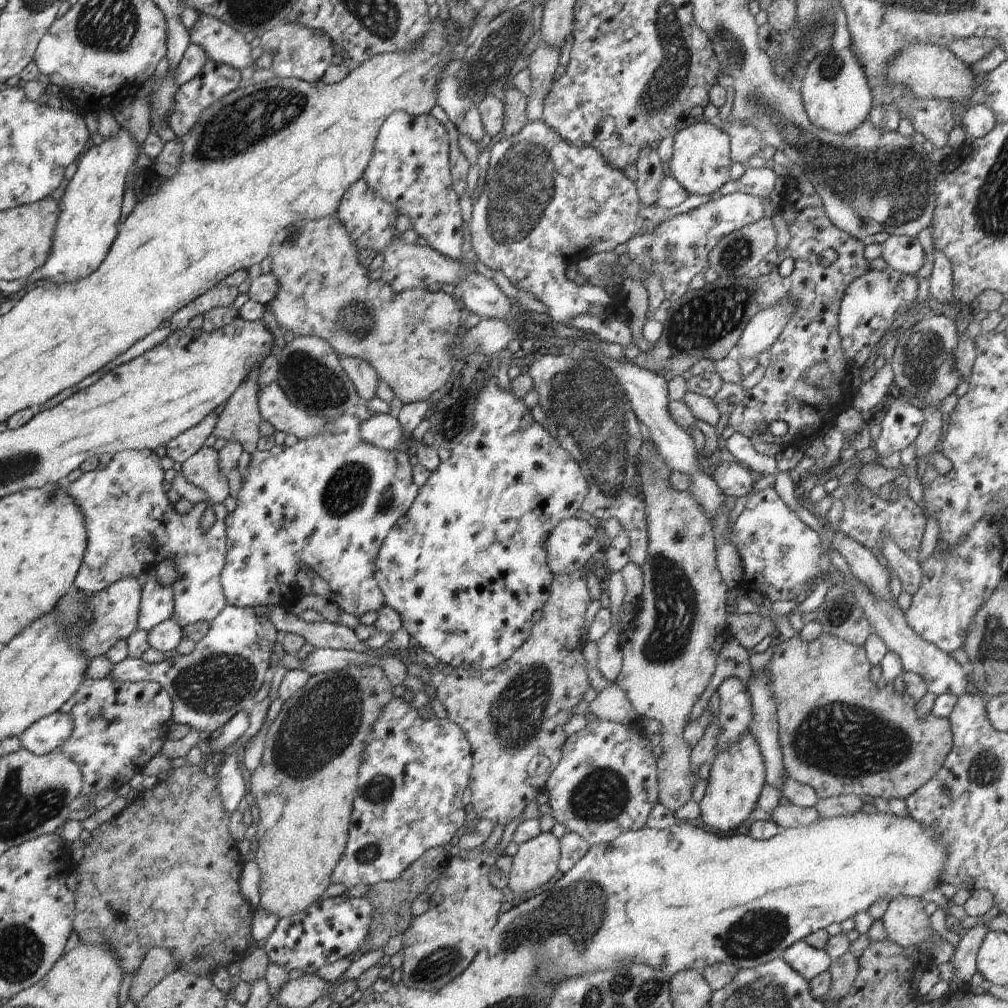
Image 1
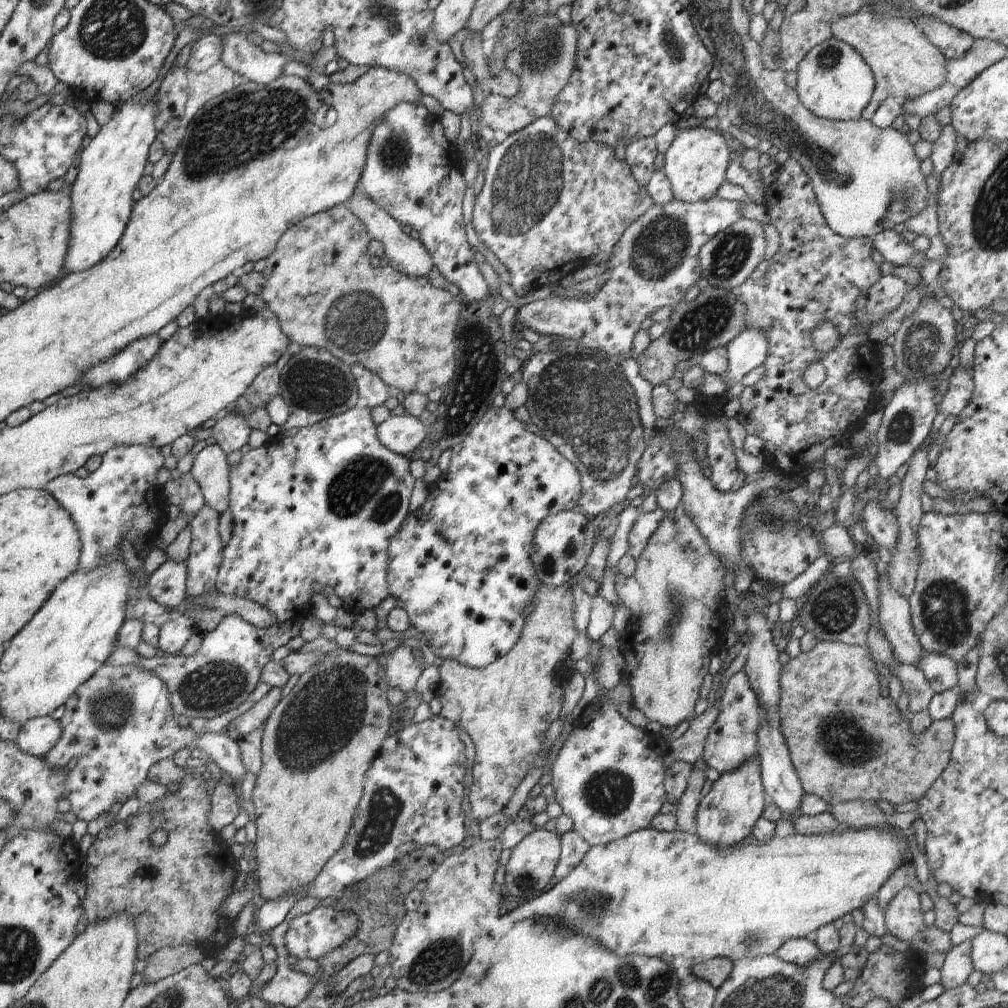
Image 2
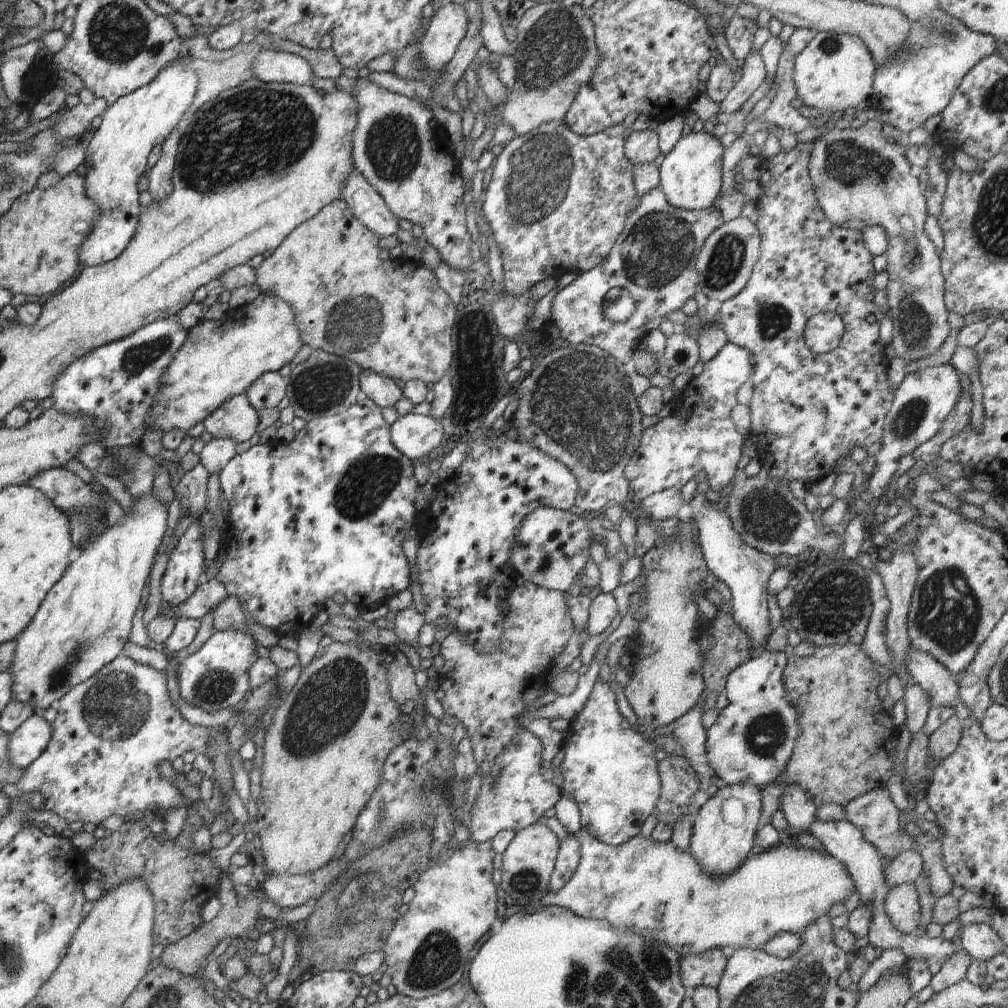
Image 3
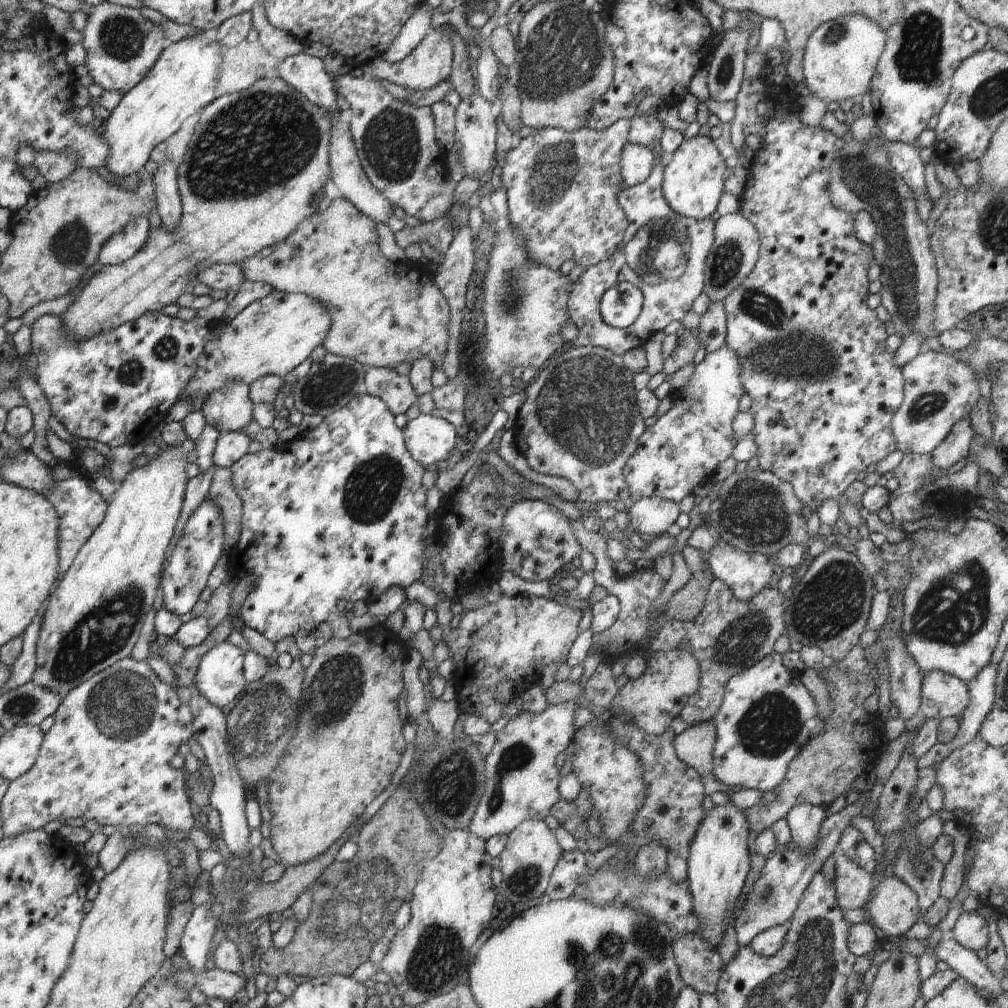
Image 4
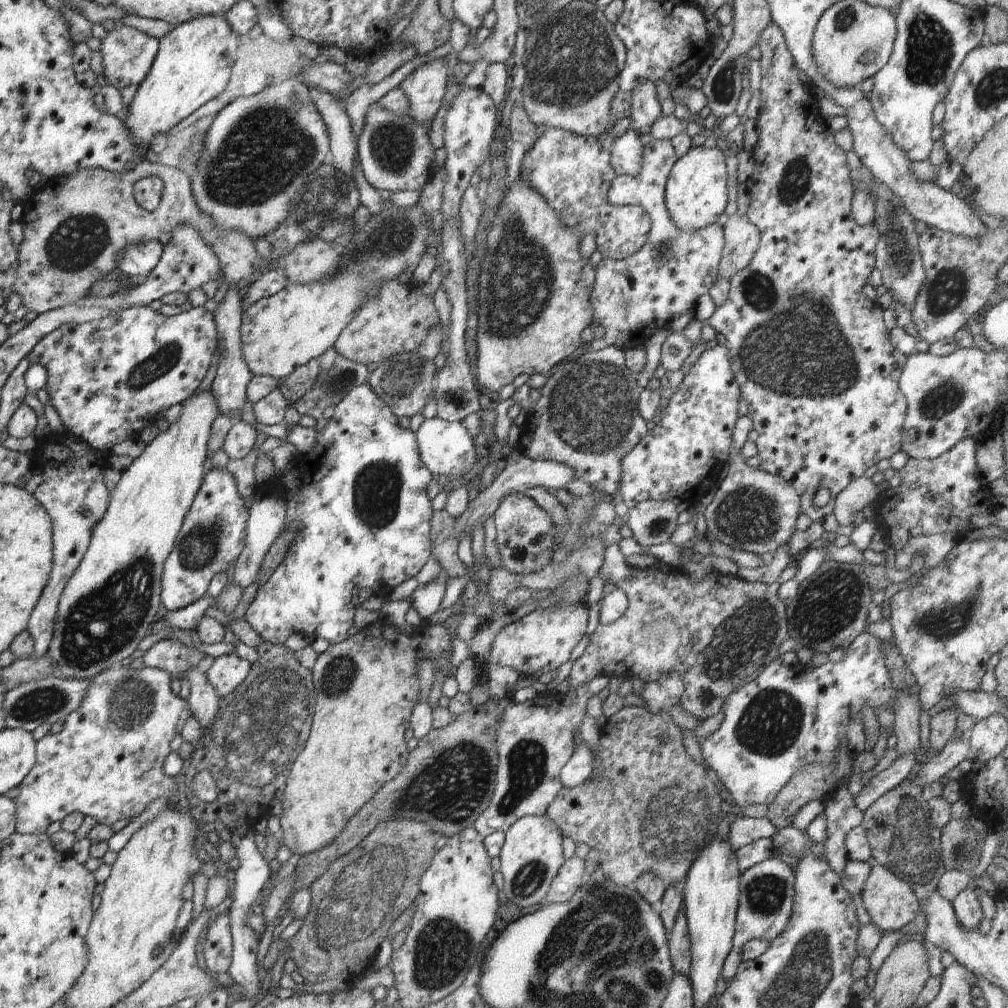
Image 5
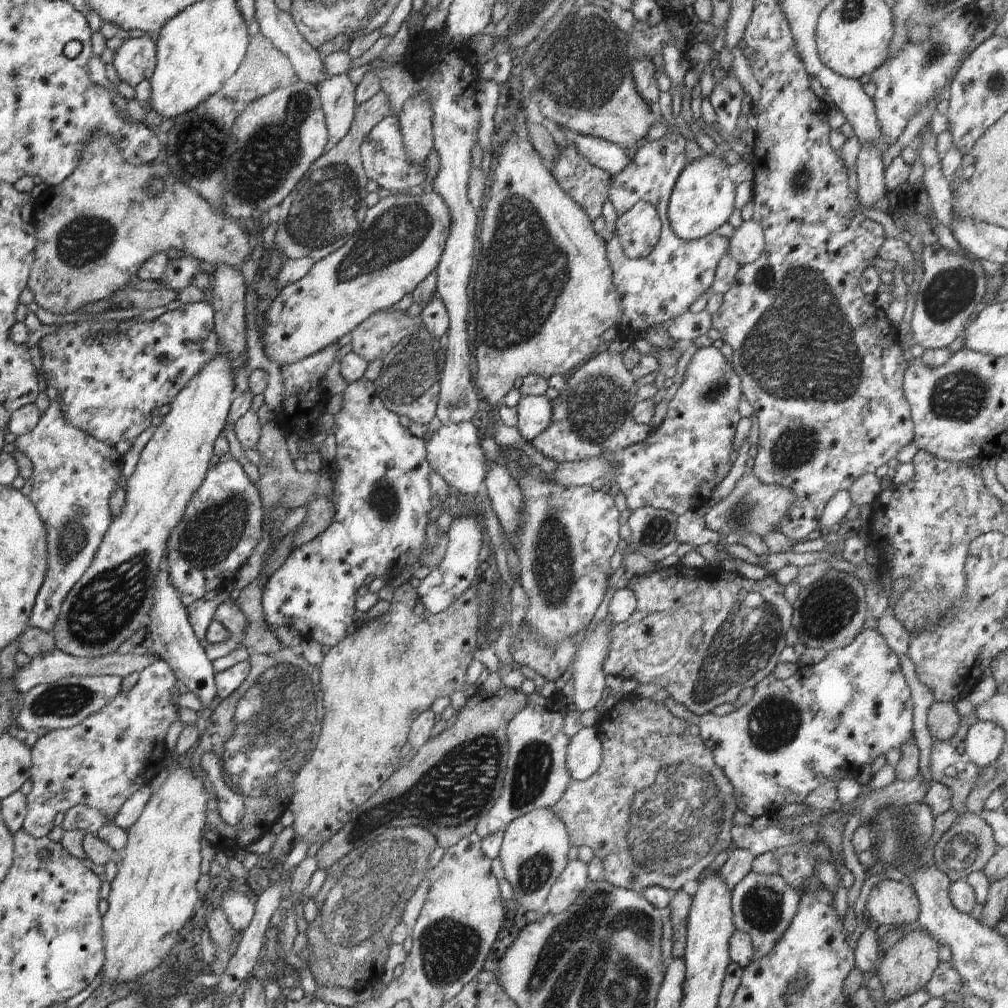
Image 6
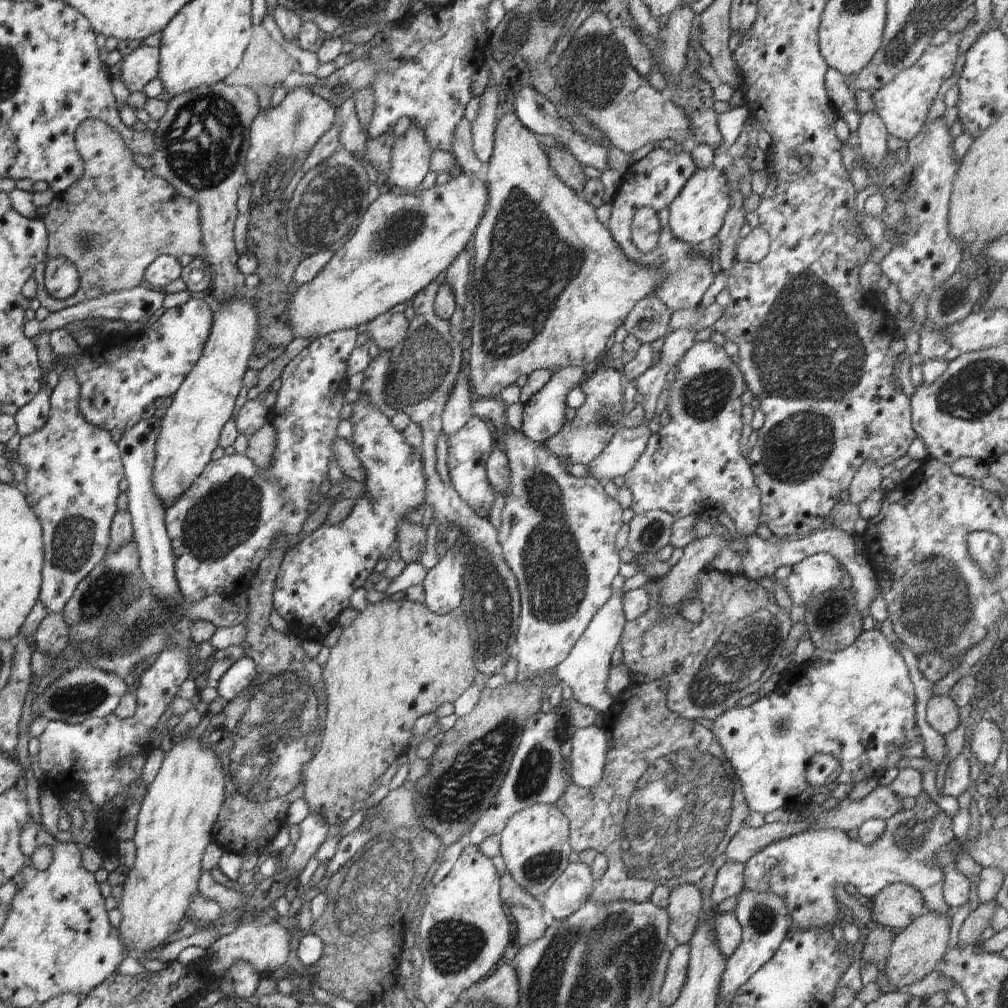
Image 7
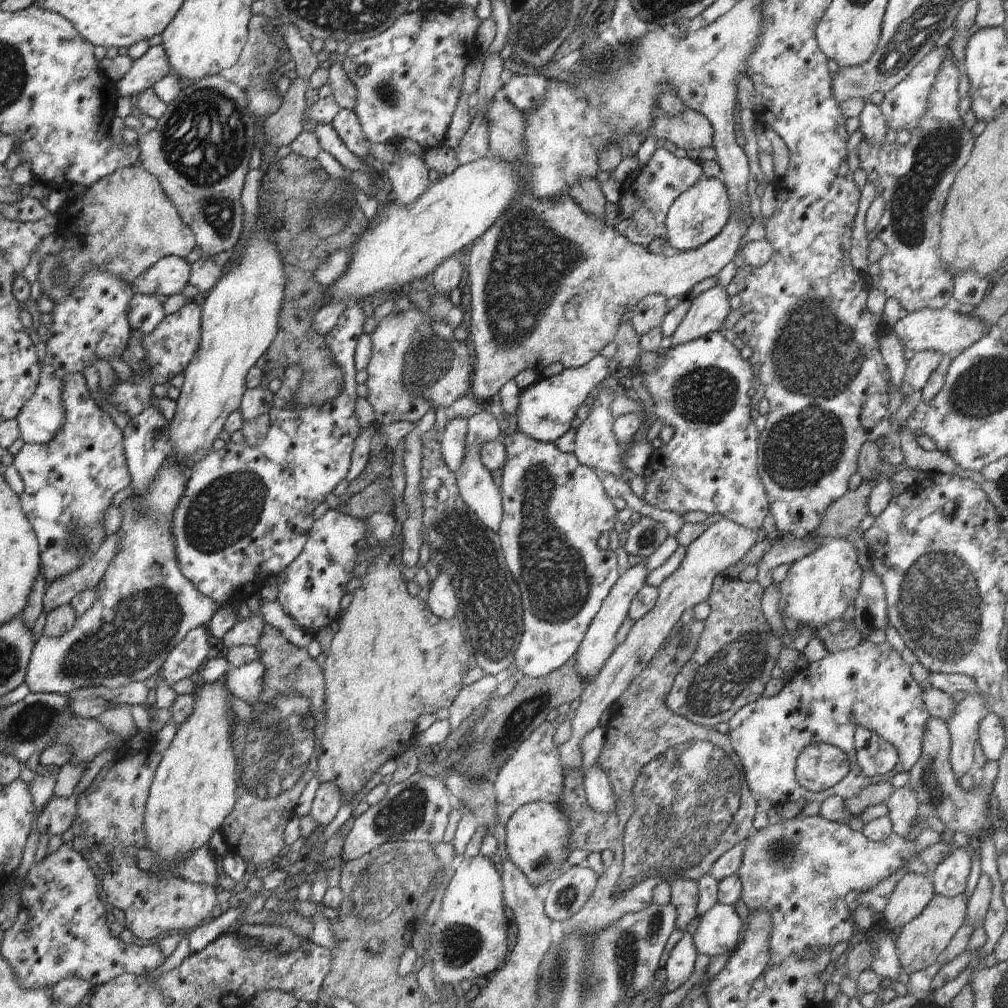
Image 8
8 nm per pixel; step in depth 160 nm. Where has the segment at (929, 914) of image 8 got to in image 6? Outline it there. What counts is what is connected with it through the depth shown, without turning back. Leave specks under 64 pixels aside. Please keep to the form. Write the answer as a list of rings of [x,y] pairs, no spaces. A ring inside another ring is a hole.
[[[919,925],[910,927],[906,935],[881,958],[880,966],[876,971],[876,975],[882,982],[882,990],[884,990],[881,1001],[898,1002],[904,996],[923,990],[938,967],[938,955],[939,945],[932,938],[932,934]]]

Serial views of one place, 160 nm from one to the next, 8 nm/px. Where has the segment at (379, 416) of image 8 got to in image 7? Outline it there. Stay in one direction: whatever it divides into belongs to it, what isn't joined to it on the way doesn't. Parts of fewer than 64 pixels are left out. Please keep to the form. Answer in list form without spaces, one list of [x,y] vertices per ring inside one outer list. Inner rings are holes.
[[[380,351],[379,358],[371,360],[371,364],[364,370],[366,378],[362,384],[361,392],[366,393],[366,398],[382,412],[382,414],[392,416],[394,412],[386,402],[386,375],[389,374],[390,360],[388,351]]]

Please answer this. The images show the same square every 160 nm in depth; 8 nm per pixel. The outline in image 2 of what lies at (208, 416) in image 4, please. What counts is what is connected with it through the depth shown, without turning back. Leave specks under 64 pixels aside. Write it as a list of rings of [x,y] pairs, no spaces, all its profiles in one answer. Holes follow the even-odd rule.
[[[234,410],[228,411],[228,414],[212,427],[212,436],[227,456],[246,446],[251,432],[252,428],[244,414]]]

